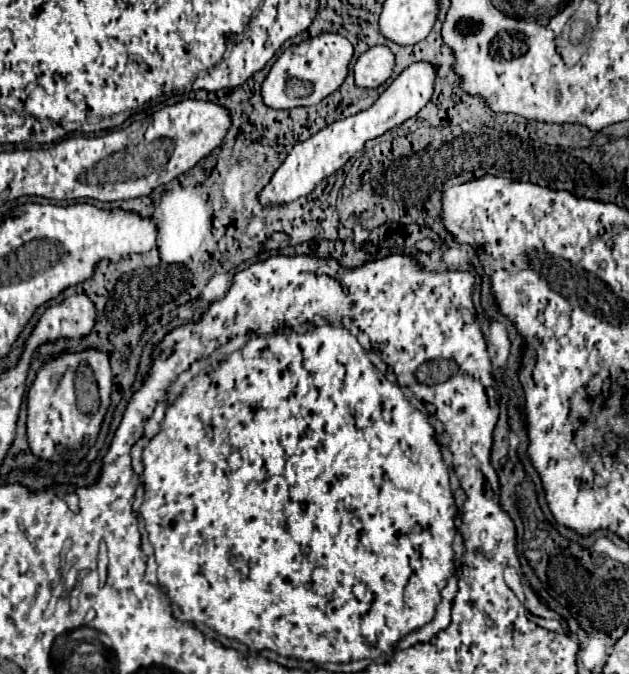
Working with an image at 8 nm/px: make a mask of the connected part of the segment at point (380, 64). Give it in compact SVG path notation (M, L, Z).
M374 46L360 54L354 64L354 82L358 88L378 88L394 68L394 56L386 46Z

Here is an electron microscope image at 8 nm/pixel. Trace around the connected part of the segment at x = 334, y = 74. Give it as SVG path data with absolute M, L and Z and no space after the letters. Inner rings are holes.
M320 34L306 42L286 48L270 68L266 80L262 82L260 94L264 106L272 110L288 110L296 106L314 106L322 102L344 82L352 54L352 44L340 34Z

